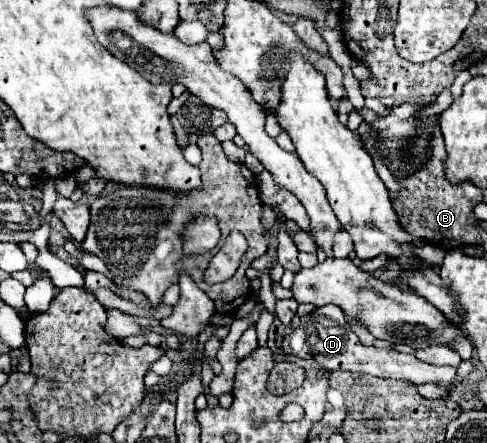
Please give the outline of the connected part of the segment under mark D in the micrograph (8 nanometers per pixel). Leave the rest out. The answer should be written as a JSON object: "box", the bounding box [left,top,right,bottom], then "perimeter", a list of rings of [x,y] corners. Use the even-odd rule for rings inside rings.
{"box":[282,305,456,387],"perimeter":[[[324,305],[314,309],[312,313],[302,317],[302,323],[284,337],[282,349],[288,355],[302,357],[302,359],[314,359],[320,367],[326,371],[354,371],[354,373],[368,373],[374,377],[392,377],[392,379],[406,379],[412,381],[414,385],[424,385],[424,383],[444,383],[450,387],[456,379],[454,367],[438,367],[420,361],[414,355],[398,353],[394,349],[376,349],[376,347],[364,347],[354,331],[348,325],[348,317],[344,315],[342,309],[336,305]]]}

